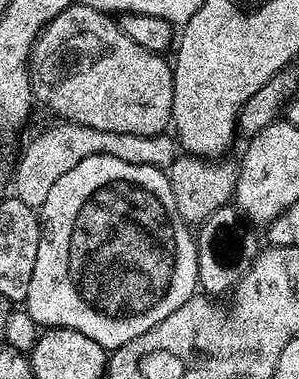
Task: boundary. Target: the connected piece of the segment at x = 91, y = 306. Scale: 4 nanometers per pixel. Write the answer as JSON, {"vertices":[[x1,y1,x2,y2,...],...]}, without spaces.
{"vertices":[[92,156,83,158,79,166,67,170,51,191,47,194,47,202,39,210,41,237,38,254,35,255,35,270,31,274,31,286,27,286,27,298,23,308,29,312,42,329,70,328,79,330,79,334,87,334,87,338,95,338,99,346,112,350,131,342,131,338,139,338,139,334,147,334,151,326,159,326,167,314,179,310,183,302,187,302,198,291,197,283,197,241,190,225,185,223,179,214,179,206,175,206,175,194,171,194,171,182,162,169,155,166,134,166,132,162,123,162,114,156]]}

